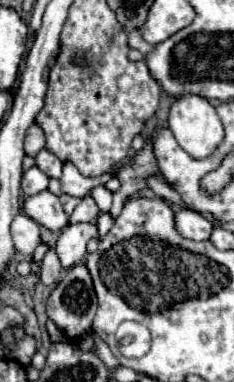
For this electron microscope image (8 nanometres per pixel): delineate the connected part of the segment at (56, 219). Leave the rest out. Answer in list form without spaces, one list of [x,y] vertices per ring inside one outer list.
[[[41,191],[37,195],[31,195],[25,199],[23,203],[23,215],[31,217],[33,221],[37,221],[39,225],[51,229],[51,231],[59,231],[61,227],[65,227],[69,223],[69,217],[65,215],[59,197],[55,197],[49,191]]]

